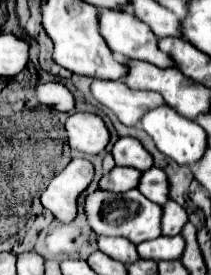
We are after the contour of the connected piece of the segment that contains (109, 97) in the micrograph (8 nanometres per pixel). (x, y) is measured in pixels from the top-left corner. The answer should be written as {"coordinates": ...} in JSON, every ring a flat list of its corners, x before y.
{"coordinates":[[94,80,90,92,102,106,110,108,126,126,138,126,142,114,164,104,164,98,160,94,150,90,132,90,118,80]]}

